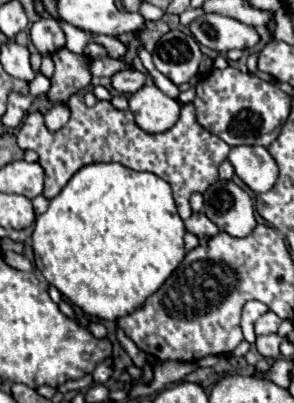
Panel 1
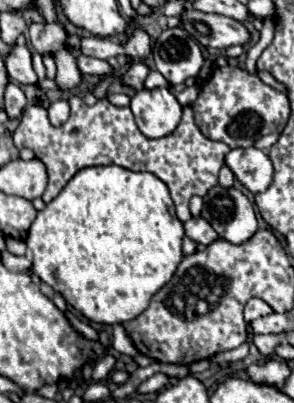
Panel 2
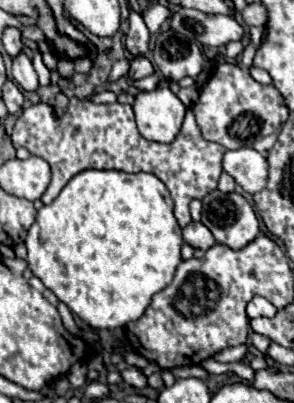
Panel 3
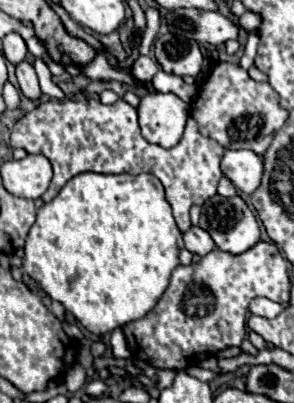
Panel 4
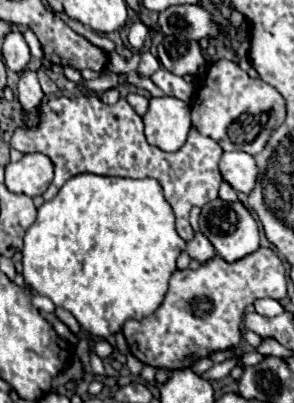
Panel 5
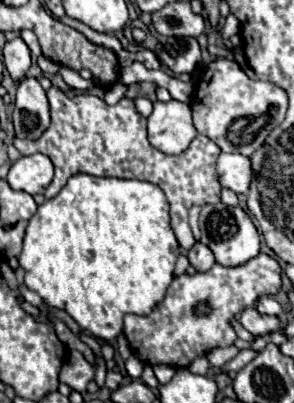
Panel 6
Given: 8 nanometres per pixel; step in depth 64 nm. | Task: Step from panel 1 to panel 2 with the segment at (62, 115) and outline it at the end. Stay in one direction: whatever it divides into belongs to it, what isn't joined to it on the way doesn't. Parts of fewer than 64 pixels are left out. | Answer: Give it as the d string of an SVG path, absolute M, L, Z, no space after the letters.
M58 100L48 108L48 118L50 118L52 126L64 124L64 120L68 120L68 114L70 114L70 108L68 108L66 100Z

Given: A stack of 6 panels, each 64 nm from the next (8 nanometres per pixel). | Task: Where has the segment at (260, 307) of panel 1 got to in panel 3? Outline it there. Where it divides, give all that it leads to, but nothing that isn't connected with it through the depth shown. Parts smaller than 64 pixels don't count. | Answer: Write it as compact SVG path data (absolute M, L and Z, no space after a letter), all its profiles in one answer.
M254 296L250 302L248 302L248 308L246 308L246 314L248 318L258 318L258 316L268 316L272 318L276 314L276 308L262 296Z

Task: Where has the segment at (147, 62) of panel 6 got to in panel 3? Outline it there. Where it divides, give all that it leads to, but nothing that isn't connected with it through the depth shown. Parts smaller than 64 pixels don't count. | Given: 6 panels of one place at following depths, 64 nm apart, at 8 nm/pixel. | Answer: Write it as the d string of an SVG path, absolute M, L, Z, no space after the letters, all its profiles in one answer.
M138 56L130 62L130 70L128 70L128 78L130 80L142 80L146 76L150 76L154 72L154 66L150 64L150 60L146 56Z

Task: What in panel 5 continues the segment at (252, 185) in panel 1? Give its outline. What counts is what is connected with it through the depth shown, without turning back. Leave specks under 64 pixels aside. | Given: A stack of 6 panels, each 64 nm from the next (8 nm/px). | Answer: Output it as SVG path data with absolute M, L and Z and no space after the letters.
M224 152L220 158L220 172L238 192L250 194L256 184L256 160L246 152Z

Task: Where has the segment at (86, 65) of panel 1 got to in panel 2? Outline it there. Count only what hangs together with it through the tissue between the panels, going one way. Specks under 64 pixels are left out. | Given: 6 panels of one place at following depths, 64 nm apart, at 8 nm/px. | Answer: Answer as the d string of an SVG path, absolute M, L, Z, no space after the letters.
M60 50L54 54L56 60L56 86L66 92L76 88L82 82L82 72L78 70L76 58L68 50Z

